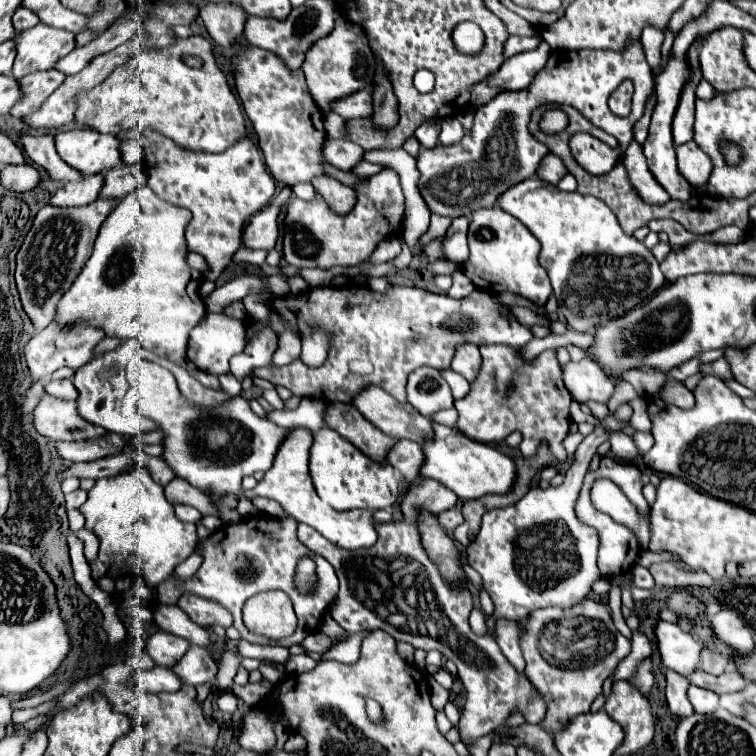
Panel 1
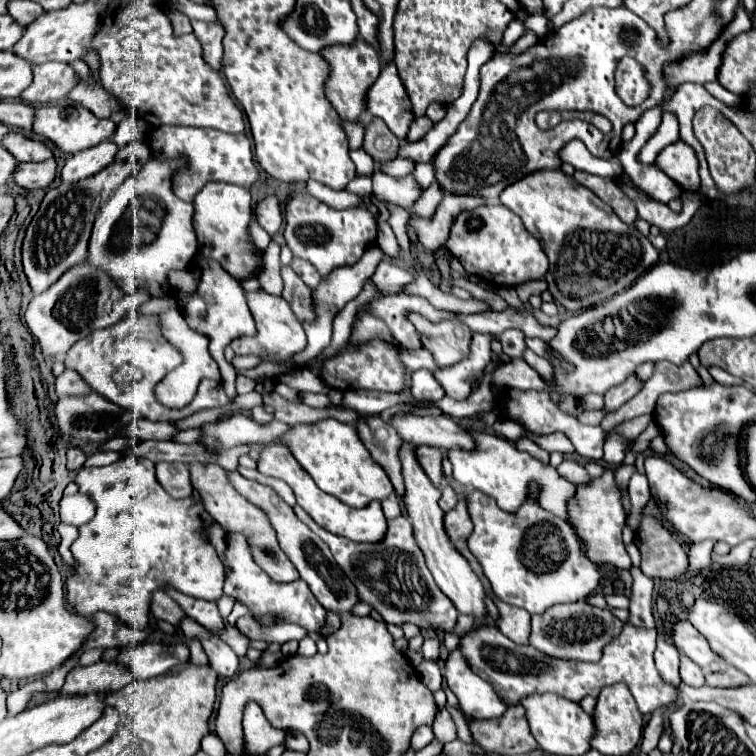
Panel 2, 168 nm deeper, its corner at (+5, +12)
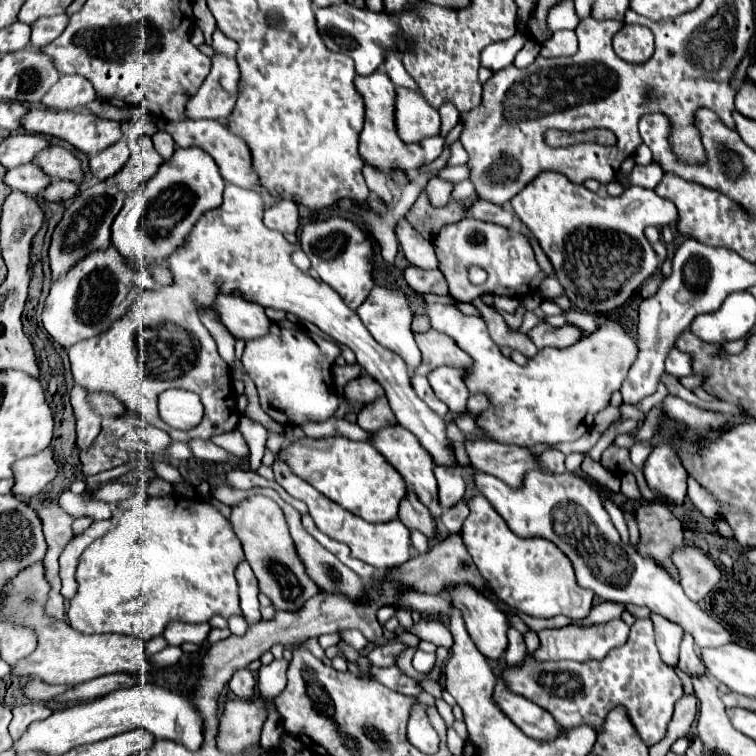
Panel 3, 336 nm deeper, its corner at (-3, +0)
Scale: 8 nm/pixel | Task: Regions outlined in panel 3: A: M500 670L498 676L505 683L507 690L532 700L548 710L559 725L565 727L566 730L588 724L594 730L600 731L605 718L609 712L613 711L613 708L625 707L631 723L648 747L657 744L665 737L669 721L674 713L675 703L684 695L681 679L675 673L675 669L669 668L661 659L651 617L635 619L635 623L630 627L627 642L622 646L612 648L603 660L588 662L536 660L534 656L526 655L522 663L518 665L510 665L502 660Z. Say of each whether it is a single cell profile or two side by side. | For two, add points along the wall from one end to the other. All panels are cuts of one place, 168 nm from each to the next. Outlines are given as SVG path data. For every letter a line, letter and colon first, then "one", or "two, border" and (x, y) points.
A: one

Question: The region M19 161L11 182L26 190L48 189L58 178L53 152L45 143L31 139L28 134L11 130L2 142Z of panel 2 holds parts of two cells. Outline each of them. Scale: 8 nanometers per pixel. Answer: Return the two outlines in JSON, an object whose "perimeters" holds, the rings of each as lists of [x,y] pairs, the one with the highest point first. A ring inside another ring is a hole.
{"perimeters":[[[[11,130],[2,142],[12,156],[21,162],[44,162],[54,158],[53,152],[45,143],[31,139],[28,134]]],[[[54,158],[44,162],[21,162],[15,171],[11,182],[19,184],[17,188],[26,190],[48,189],[58,178],[57,164]]]]}

